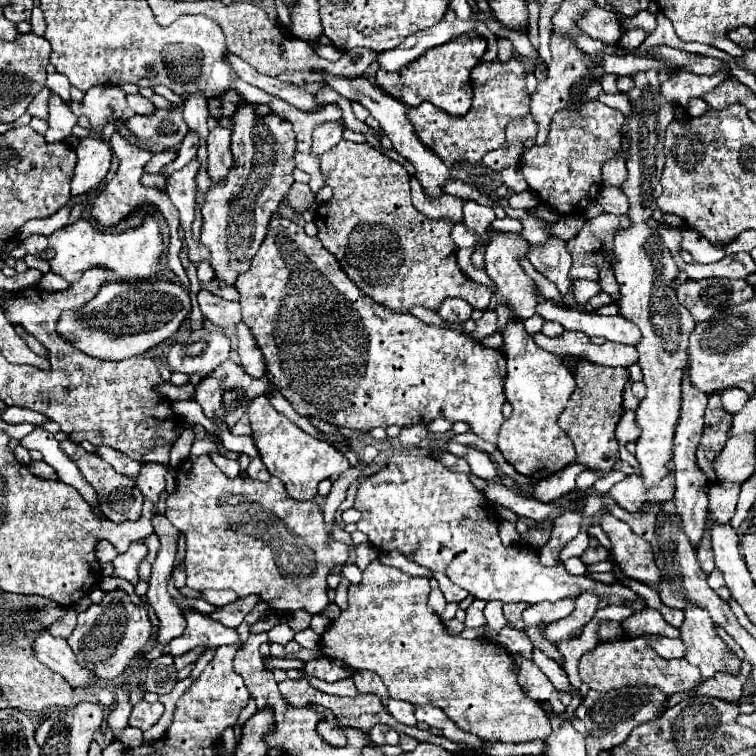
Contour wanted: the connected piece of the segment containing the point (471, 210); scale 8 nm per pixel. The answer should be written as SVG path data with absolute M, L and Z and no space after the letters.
M464 201L464 225L474 229L480 237L488 237L486 227L496 219L496 213L492 207L478 205L474 201Z

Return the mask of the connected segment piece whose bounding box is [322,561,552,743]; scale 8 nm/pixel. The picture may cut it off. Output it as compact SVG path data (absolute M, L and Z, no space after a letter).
M372 561L364 573L362 573L362 581L356 583L356 585L350 585L348 587L348 609L340 613L340 617L328 627L328 631L322 635L322 653L330 659L338 659L342 661L344 665L348 665L350 669L368 669L368 671L374 671L382 677L384 685L388 687L390 691L390 697L394 699L400 699L400 701L408 701L408 703L414 703L414 705L424 705L424 703L432 703L434 707L440 707L444 713L448 713L448 719L454 721L462 731L468 731L476 737L480 737L482 741L488 741L488 743L496 743L496 741L502 741L502 743L522 743L522 741L536 741L536 739L544 739L548 737L548 733L552 731L550 729L550 719L548 715L544 715L542 707L538 701L530 699L518 685L516 681L516 663L514 663L514 657L508 655L508 651L502 647L502 645L496 645L496 643L490 643L486 639L462 639L460 635L452 637L444 631L444 623L442 619L436 615L436 613L430 613L428 607L426 607L426 601L428 601L428 593L430 593L430 585L428 585L428 577L412 577L412 575L406 575L402 573L400 569L396 567L386 567L382 565L380 561Z

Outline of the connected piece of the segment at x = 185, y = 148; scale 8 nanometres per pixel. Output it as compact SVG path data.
M188 131L188 135L186 135L186 137L184 137L184 141L182 141L182 149L178 151L178 159L176 159L174 163L166 165L166 167L162 169L162 175L164 175L164 177L168 177L168 175L170 175L170 171L174 171L174 169L182 169L184 165L188 165L188 163L196 157L198 145L200 145L200 139L196 137L196 133Z

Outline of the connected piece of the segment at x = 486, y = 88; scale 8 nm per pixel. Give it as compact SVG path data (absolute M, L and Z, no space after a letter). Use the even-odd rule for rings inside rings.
M512 57L512 61L490 61L490 63L480 63L476 69L472 69L472 107L466 115L452 117L444 113L442 109L436 109L428 103L408 109L406 117L414 127L416 137L420 141L436 151L436 155L444 163L452 163L454 159L466 159L470 163L480 161L484 153L498 149L504 141L504 129L510 121L524 117L530 113L530 97L524 93L524 65L520 59Z

